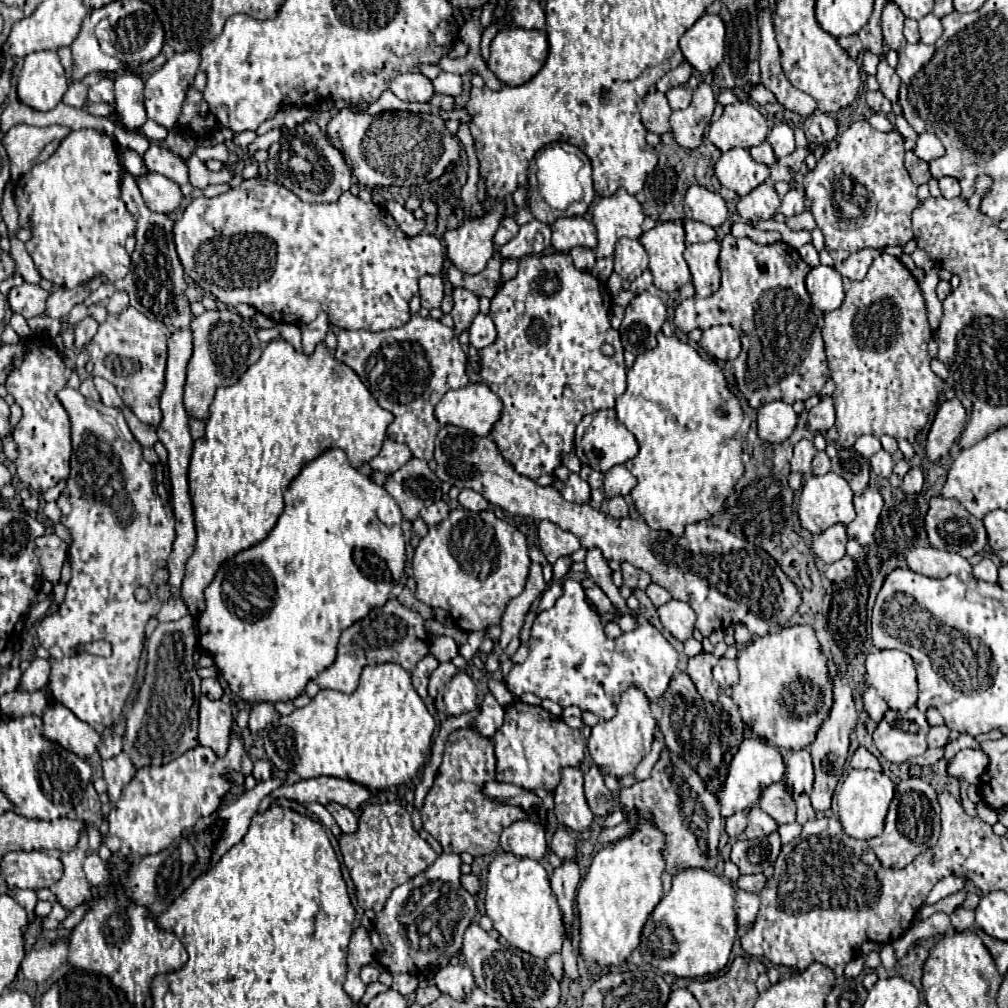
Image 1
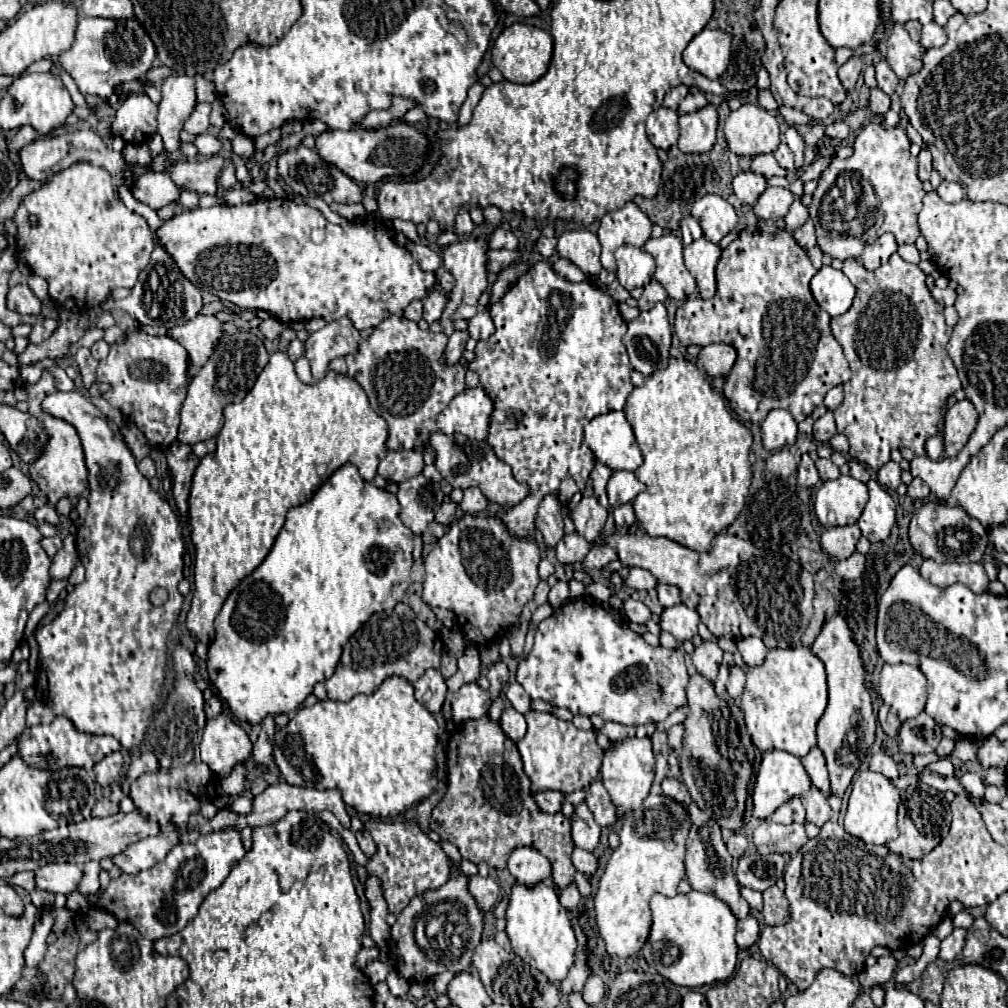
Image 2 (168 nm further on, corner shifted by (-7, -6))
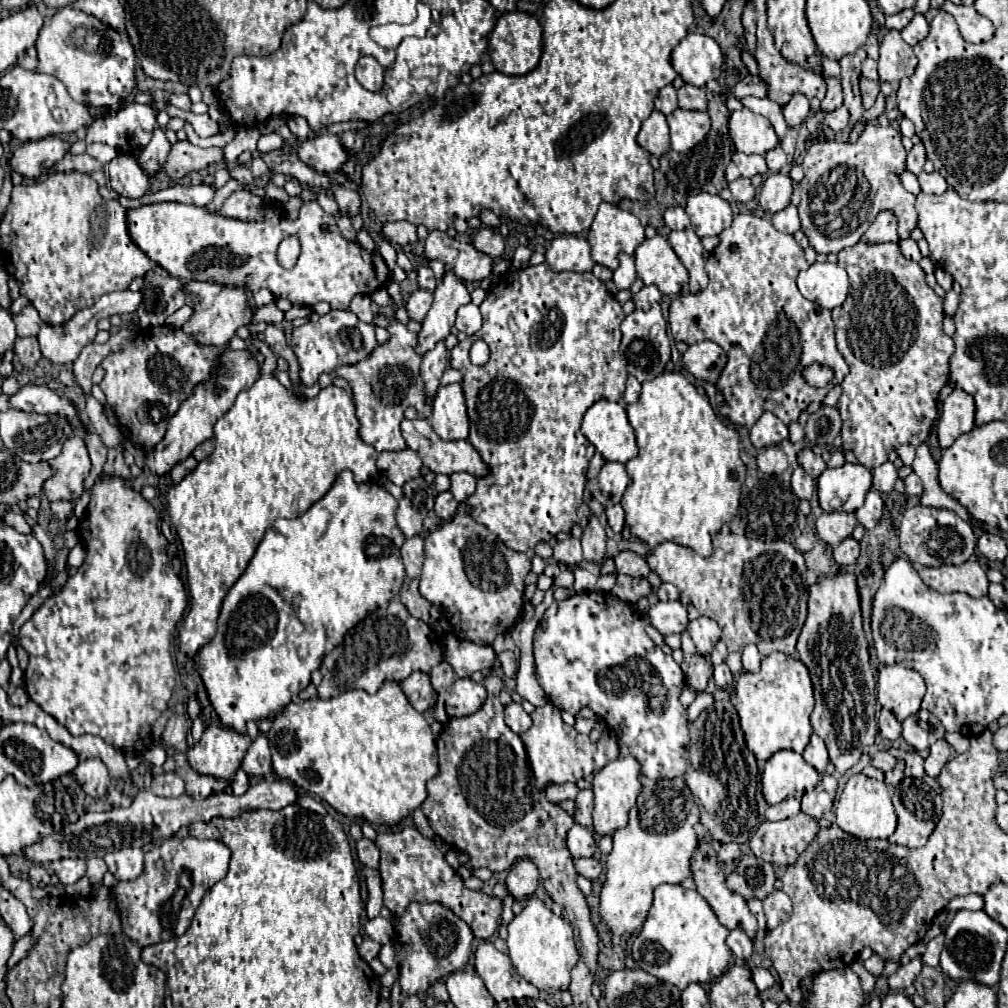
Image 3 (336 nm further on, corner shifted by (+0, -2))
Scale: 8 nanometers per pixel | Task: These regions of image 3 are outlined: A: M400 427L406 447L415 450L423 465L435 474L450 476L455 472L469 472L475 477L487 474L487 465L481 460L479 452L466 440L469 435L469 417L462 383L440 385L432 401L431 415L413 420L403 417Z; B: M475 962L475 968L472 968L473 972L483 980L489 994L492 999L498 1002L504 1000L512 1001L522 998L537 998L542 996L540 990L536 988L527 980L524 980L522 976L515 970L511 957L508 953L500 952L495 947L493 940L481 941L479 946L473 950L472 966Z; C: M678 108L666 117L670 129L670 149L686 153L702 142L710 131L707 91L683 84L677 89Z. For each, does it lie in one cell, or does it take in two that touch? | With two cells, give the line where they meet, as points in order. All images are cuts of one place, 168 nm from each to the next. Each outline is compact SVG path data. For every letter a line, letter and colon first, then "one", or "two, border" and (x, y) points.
A: two, border (427, 416), (427, 421), (432, 429), (442, 439), (465, 439)
B: one
C: two, border (678, 107), (692, 109), (706, 111)

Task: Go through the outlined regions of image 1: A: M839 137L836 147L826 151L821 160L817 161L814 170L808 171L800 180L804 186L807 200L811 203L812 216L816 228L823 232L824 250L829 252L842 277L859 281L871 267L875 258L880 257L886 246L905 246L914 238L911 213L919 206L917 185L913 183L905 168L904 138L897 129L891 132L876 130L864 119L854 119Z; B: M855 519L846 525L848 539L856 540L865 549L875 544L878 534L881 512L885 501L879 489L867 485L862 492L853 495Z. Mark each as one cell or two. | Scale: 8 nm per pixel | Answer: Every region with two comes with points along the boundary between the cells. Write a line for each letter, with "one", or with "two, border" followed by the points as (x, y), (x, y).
A: two, border (882, 250), (878, 246), (864, 246), (853, 252), (837, 268)
B: one

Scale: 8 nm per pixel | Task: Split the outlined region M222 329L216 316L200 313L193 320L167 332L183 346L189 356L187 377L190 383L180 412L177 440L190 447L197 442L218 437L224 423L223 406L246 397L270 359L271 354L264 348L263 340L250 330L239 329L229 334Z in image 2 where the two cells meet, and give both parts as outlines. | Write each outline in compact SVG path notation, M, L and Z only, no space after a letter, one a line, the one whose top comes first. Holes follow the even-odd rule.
M200 313L193 320L189 320L182 326L171 328L167 332L188 353L187 377L190 382L198 374L200 368L210 359L210 355L223 332L222 329L220 320L216 316L205 316L205 314Z
M239 329L234 334L222 332L210 359L188 385L186 399L180 412L177 440L191 447L197 442L218 437L224 423L223 406L246 397L262 369L268 364L271 354L264 347L263 340L250 330Z

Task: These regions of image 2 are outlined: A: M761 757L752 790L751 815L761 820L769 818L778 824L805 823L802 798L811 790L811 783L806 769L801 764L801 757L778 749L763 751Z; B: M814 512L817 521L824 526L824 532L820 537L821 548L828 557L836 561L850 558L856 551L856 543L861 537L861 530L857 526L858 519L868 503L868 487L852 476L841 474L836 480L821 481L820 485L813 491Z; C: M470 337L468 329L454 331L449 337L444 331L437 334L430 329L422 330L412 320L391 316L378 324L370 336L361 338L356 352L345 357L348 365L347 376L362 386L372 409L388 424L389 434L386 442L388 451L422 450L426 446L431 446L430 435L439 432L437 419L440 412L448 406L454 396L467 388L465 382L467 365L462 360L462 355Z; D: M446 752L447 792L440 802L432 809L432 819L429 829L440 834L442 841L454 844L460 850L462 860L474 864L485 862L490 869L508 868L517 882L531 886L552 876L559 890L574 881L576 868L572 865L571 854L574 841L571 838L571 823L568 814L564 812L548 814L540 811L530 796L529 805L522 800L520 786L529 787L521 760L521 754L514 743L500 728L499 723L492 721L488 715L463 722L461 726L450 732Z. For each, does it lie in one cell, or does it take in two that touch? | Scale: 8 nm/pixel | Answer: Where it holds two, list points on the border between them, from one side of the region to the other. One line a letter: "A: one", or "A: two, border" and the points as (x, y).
A: two, border (801, 798), (796, 795), (788, 799), (769, 817)
B: two, border (856, 524), (833, 525), (825, 528)
C: two, border (449, 337), (445, 345), (443, 359), (451, 364), (461, 360)
D: two, border (507, 866), (509, 854), (518, 845), (528, 845), (535, 847), (549, 860), (551, 875)

